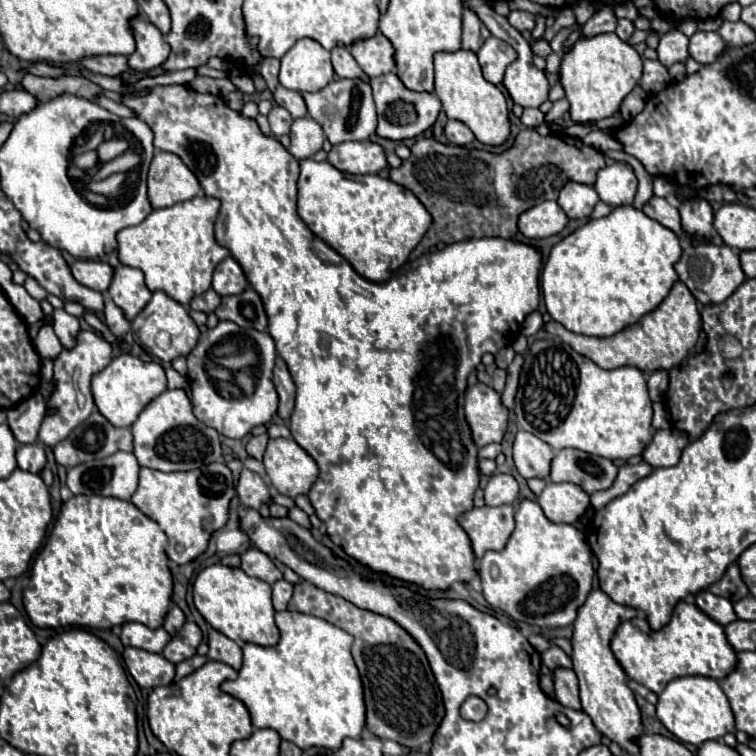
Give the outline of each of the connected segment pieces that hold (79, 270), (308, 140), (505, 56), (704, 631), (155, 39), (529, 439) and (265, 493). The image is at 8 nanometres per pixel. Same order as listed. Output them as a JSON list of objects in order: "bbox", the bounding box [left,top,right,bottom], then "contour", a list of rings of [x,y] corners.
[{"bbox":[71,260,113,292],"contour":[[[75,260],[71,272],[79,284],[97,292],[105,292],[113,278],[113,268],[99,260]]]},{"bbox":[289,116,325,160],"contour":[[[303,116],[303,118],[297,118],[291,126],[291,146],[289,146],[289,152],[297,158],[297,160],[303,160],[303,158],[311,158],[315,152],[321,150],[323,146],[323,140],[325,140],[325,134],[323,134],[323,128],[311,118],[311,116]]]},{"bbox":[477,36,517,84],"contour":[[[491,36],[477,52],[477,58],[479,58],[479,64],[483,68],[483,78],[491,84],[501,84],[505,68],[511,62],[515,62],[517,52],[507,42]]]},{"bbox":[611,600,737,694],"contour":[[[687,600],[675,606],[671,622],[659,632],[653,632],[645,618],[623,622],[611,640],[611,650],[631,680],[643,684],[655,694],[661,694],[671,680],[681,676],[723,680],[737,668],[737,652],[731,650],[725,628]]]},{"bbox":[129,14,171,72],"contour":[[[143,14],[133,18],[131,24],[135,30],[137,50],[129,56],[129,66],[139,72],[147,72],[151,68],[161,66],[171,54],[171,46],[167,46],[163,34],[153,24],[149,24],[149,20]]]},{"bbox":[513,430,555,480],"contour":[[[525,430],[517,432],[513,444],[513,460],[517,472],[525,480],[531,478],[547,480],[551,472],[551,458],[555,458],[555,452],[551,450],[551,446],[547,446],[547,442],[539,440],[537,436]]]},{"bbox":[237,468,269,508],"contour":[[[243,468],[239,482],[237,482],[237,496],[241,498],[241,502],[249,508],[259,508],[261,502],[269,500],[269,488],[267,484],[261,480],[259,474]]]}]

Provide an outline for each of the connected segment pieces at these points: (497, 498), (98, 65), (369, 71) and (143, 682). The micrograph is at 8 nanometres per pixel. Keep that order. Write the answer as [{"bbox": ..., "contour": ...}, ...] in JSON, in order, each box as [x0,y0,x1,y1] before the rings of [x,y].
[{"bbox":[485,474,519,506],"contour":[[[495,474],[485,486],[485,504],[487,506],[513,504],[517,498],[519,498],[519,486],[511,474]]]},{"bbox":[81,56,129,76],"contour":[[[91,56],[91,58],[83,58],[81,64],[87,70],[103,76],[121,76],[123,72],[129,70],[125,56]]]},{"bbox":[349,32,395,78],"contour":[[[381,32],[375,34],[373,38],[351,44],[349,50],[369,78],[383,76],[383,74],[395,70],[391,42]]]},{"bbox":[123,646,175,688],"contour":[[[127,646],[123,650],[123,660],[125,660],[129,674],[143,688],[167,686],[167,684],[173,682],[175,664],[167,662],[161,654],[153,654],[153,652],[147,652],[147,650]]]}]

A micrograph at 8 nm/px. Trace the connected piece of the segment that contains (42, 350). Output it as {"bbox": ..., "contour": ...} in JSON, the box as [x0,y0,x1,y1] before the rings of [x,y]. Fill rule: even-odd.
{"bbox":[33,324,63,360],"contour":[[[43,324],[39,328],[39,334],[33,340],[33,344],[35,344],[35,350],[39,352],[39,356],[49,358],[49,360],[53,360],[63,350],[63,346],[61,346],[61,342],[59,342],[51,324]]]}

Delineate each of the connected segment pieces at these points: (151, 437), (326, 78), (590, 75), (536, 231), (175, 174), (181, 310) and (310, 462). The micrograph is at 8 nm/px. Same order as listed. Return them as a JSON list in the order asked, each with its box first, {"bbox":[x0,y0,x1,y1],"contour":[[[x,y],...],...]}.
[{"bbox":[131,390,221,472],"contour":[[[165,390],[155,400],[151,400],[131,426],[133,432],[133,454],[139,466],[153,468],[159,472],[195,470],[211,462],[221,460],[219,434],[207,428],[191,412],[191,402],[183,390]]]},{"bbox":[279,38,335,92],"contour":[[[313,38],[299,40],[283,58],[279,82],[297,92],[319,92],[335,78],[329,52]]]},{"bbox":[561,34,643,124],"contour":[[[601,34],[595,38],[579,38],[569,54],[563,54],[561,84],[571,104],[571,120],[575,124],[593,124],[619,112],[623,98],[639,84],[643,74],[643,58],[627,42],[615,34]]]},{"bbox":[519,202,567,238],"contour":[[[541,202],[519,216],[519,230],[527,238],[547,238],[567,226],[567,216],[557,202]]]},{"bbox":[149,154,201,208],"contour":[[[155,154],[149,168],[149,202],[153,208],[167,208],[177,202],[195,198],[201,192],[201,184],[195,174],[183,164],[177,154]]]},{"bbox":[133,290,199,362],"contour":[[[157,290],[153,292],[153,298],[149,300],[149,304],[133,320],[133,338],[147,354],[155,356],[157,360],[171,362],[177,356],[187,356],[195,348],[199,338],[199,328],[183,304],[175,302],[165,292]]]},{"bbox":[263,438,319,498],"contour":[[[271,438],[263,464],[271,484],[289,498],[307,494],[319,476],[315,460],[293,438]]]}]

